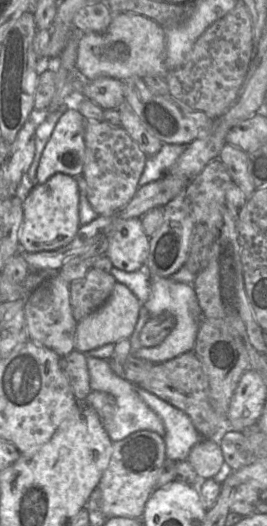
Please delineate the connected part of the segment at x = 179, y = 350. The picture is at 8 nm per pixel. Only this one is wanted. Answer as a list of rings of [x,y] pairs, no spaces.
[[[150,275],[150,295],[148,300],[142,304],[142,308],[146,309],[151,317],[163,313],[172,314],[176,319],[176,325],[161,344],[155,347],[142,347],[131,355],[152,363],[161,363],[193,352],[203,315],[192,284],[181,283],[172,278]]]

